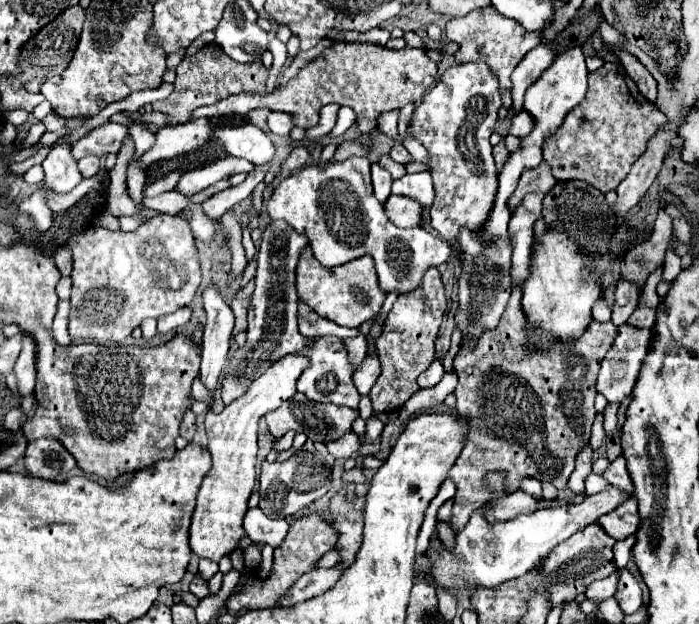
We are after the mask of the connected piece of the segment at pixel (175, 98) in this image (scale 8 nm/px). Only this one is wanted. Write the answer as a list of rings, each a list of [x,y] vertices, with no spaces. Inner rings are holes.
[[[215,43],[205,45],[203,49],[199,49],[195,55],[185,57],[179,67],[177,67],[177,79],[175,79],[175,91],[163,99],[153,103],[153,111],[159,111],[163,115],[167,115],[167,125],[175,127],[181,123],[191,121],[193,111],[205,105],[213,105],[219,99],[225,99],[233,93],[241,93],[241,91],[265,91],[265,81],[267,81],[269,71],[263,67],[261,61],[253,61],[253,63],[237,63],[233,59],[229,59],[221,47],[217,47]]]

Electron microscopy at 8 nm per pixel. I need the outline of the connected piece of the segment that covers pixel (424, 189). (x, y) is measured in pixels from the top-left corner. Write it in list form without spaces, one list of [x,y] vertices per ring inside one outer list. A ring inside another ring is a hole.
[[[407,173],[393,181],[393,195],[405,195],[421,203],[421,207],[431,207],[433,203],[433,179],[423,173]]]

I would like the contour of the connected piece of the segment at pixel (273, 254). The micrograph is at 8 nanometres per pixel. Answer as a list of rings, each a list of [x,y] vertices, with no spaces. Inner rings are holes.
[[[271,221],[263,231],[261,247],[257,251],[257,275],[255,275],[255,293],[249,305],[249,327],[247,341],[243,347],[235,349],[225,365],[221,375],[221,401],[225,405],[239,399],[253,379],[261,377],[277,359],[289,353],[297,353],[309,347],[309,339],[297,331],[297,289],[295,289],[295,267],[301,251],[307,247],[305,235],[293,231],[285,221]]]

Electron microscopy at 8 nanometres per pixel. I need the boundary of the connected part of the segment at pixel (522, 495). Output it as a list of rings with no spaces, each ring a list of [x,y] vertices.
[[[519,489],[513,495],[507,495],[505,499],[491,503],[489,511],[485,511],[485,519],[489,519],[489,523],[501,523],[501,521],[515,519],[517,515],[533,513],[537,509],[539,509],[539,501],[533,495]]]

